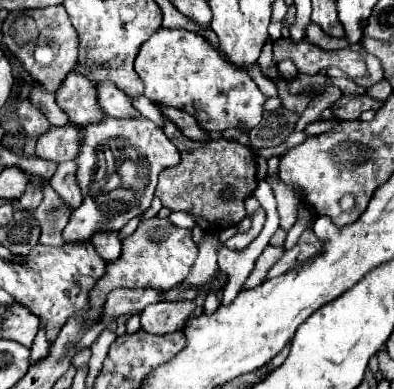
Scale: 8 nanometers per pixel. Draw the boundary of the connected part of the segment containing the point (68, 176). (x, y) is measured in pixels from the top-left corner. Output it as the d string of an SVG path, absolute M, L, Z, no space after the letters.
M65 161L57 165L55 175L51 177L51 187L57 191L57 195L71 207L77 209L83 201L81 197L81 189L77 185L75 179L75 171L77 171L77 163L75 161Z

